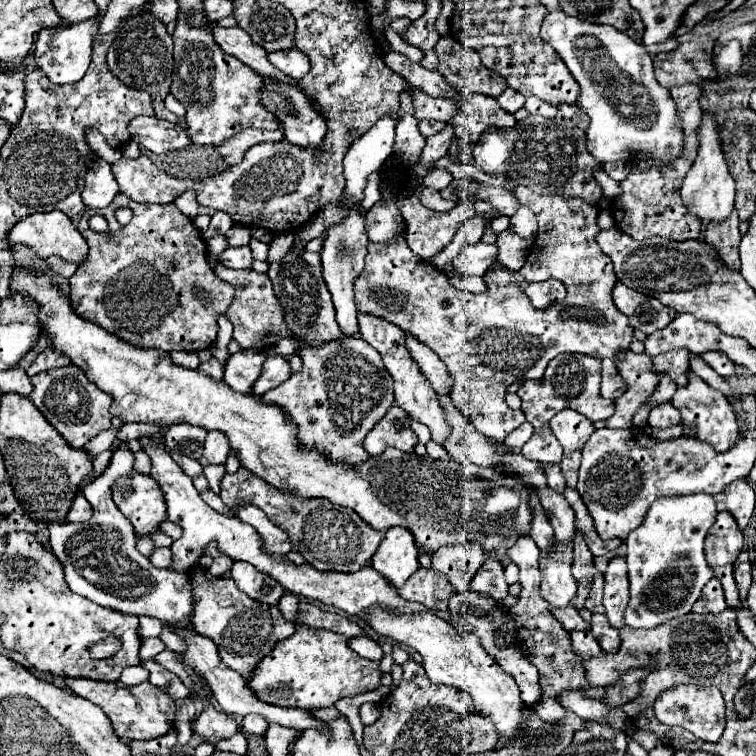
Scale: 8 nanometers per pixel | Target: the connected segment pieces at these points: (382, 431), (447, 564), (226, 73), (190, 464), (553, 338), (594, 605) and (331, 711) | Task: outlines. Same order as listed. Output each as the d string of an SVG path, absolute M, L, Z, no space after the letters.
M390 407L386 415L374 425L374 429L364 439L364 449L370 455L380 455L386 447L396 447L400 451L414 451L418 443L416 433L410 429L406 411L400 407Z
M462 543L440 547L432 555L432 569L448 577L454 593L464 593L470 589L470 583L482 563L488 559L488 553L478 543Z
M182 15L176 19L176 31L174 31L174 73L172 73L172 95L186 107L186 127L188 135L194 143L198 145L218 145L232 135L236 135L240 129L280 129L280 123L276 121L270 111L266 111L260 105L260 89L262 89L262 79L254 69L244 65L242 61L234 59L232 55L226 55L218 43L214 41L212 33L206 29L196 29L186 25L186 19Z
M172 451L170 455L172 455L172 459L182 467L182 471L184 471L188 477L198 477L198 475L202 475L202 465L200 465L198 461L188 459L188 457L182 457L178 451Z
M518 185L514 191L516 199L536 211L538 217L538 239L532 245L532 253L528 259L527 271L522 267L520 274L528 283L546 281L546 279L558 279L566 287L566 299L562 303L554 303L554 307L548 307L546 311L536 309L530 299L526 299L526 293L518 287L518 281L514 275L504 269L492 269L484 275L486 291L484 293L468 293L458 287L454 287L442 271L438 271L434 265L426 263L424 259L418 259L406 245L404 235L398 235L392 243L368 243L366 253L366 267L358 279L354 279L354 303L358 307L358 313L374 315L380 319L386 319L394 325L398 325L404 333L410 333L420 343L426 343L446 365L448 375L454 379L452 387L452 401L460 411L464 411L474 427L496 441L504 441L506 435L510 435L514 429L518 429L526 419L520 409L510 409L504 401L508 385L514 381L526 381L526 379L542 379L548 363L560 355L560 353L584 353L598 359L616 359L620 351L626 351L630 347L630 341L634 337L634 329L630 327L630 321L626 315L618 311L618 307L612 303L612 289L616 285L616 275L612 269L610 259L602 253L602 249L596 243L596 233L600 227L596 225L598 209L584 199L578 197L566 197L566 195L538 195L532 189Z
M600 573L594 577L590 595L586 599L586 609L590 613L604 613L604 607L602 607L602 575Z
M335 707L308 710L315 718L321 721L334 720L340 717L341 713Z

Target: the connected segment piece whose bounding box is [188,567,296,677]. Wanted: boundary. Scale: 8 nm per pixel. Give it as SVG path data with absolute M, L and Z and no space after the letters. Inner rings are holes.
M202 567L190 569L188 575L190 575L192 593L194 593L194 609L190 613L190 623L194 625L194 631L210 637L218 645L218 655L222 663L238 671L242 677L248 677L252 669L256 667L256 663L264 655L268 655L278 641L294 633L296 625L286 621L278 607L250 599L246 593L242 593L236 587L232 579L214 577Z

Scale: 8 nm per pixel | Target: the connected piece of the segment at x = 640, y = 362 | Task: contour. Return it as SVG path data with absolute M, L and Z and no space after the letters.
M626 351L622 359L618 359L618 369L628 383L628 391L616 399L616 411L606 421L610 429L630 429L632 417L638 407L656 391L656 373L652 371L652 361L644 353Z

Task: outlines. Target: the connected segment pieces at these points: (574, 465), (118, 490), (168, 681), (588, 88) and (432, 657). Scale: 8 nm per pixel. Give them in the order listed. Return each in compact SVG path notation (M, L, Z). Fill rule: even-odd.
M570 409L554 415L550 425L552 425L552 433L564 447L564 459L560 463L560 469L566 477L566 485L574 489L580 467L580 453L588 437L594 433L594 425L584 415L578 415L578 411L570 411Z
M132 471L130 475L118 477L112 487L112 499L120 507L122 515L132 523L138 537L158 531L160 525L166 521L166 503L162 499L162 491L150 475L142 475L142 473Z
M142 661L142 665L150 671L150 683L158 689L162 689L164 693L168 693L174 701L176 699L184 699L188 695L188 689L184 683L180 683L180 679L166 671L162 665L158 665L156 661Z
M552 11L546 15L542 23L542 39L556 49L556 53L562 57L568 71L580 85L580 95L576 99L576 105L582 111L586 111L586 115L590 117L590 127L586 131L586 149L590 151L594 159L598 159L600 163L630 161L630 157L632 159L656 159L656 161L660 159L662 163L670 163L678 159L680 149L682 149L682 137L684 137L678 127L678 111L668 89L664 89L654 79L652 57L644 45L640 45L626 33L618 31L616 27L594 25L578 17L570 17L564 11ZM606 89L616 91L616 97L614 97L616 103L610 101Z
M374 605L366 615L362 615L378 635L390 637L398 645L408 645L422 655L422 665L432 683L452 685L466 689L474 697L476 711L494 721L496 731L504 737L512 737L526 717L526 707L522 705L518 685L512 675L508 675L480 645L476 635L460 635L446 619L434 613L394 613L388 607Z

